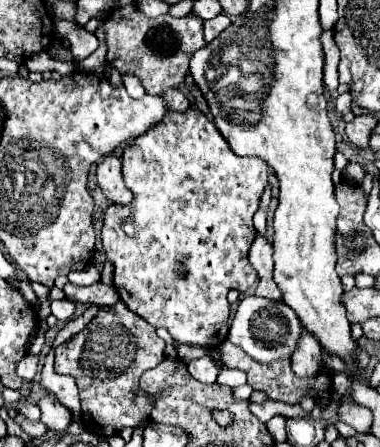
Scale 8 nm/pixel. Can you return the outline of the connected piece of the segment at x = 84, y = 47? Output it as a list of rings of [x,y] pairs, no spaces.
[[[61,20],[61,22],[55,22],[57,26],[57,34],[63,38],[67,36],[71,46],[73,46],[73,60],[75,62],[81,62],[85,60],[91,52],[97,50],[97,38],[93,34],[89,34],[85,28],[79,28],[75,22],[67,22],[67,20]]]

